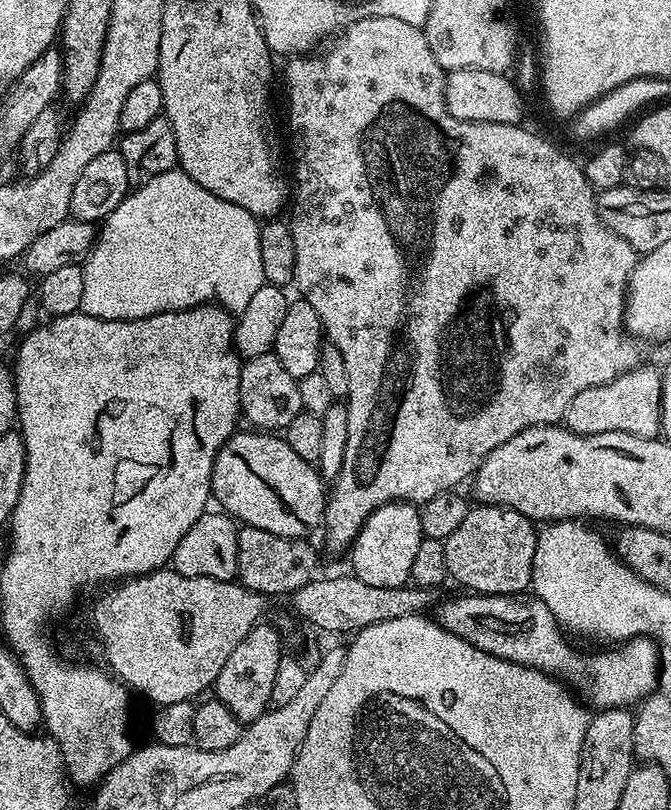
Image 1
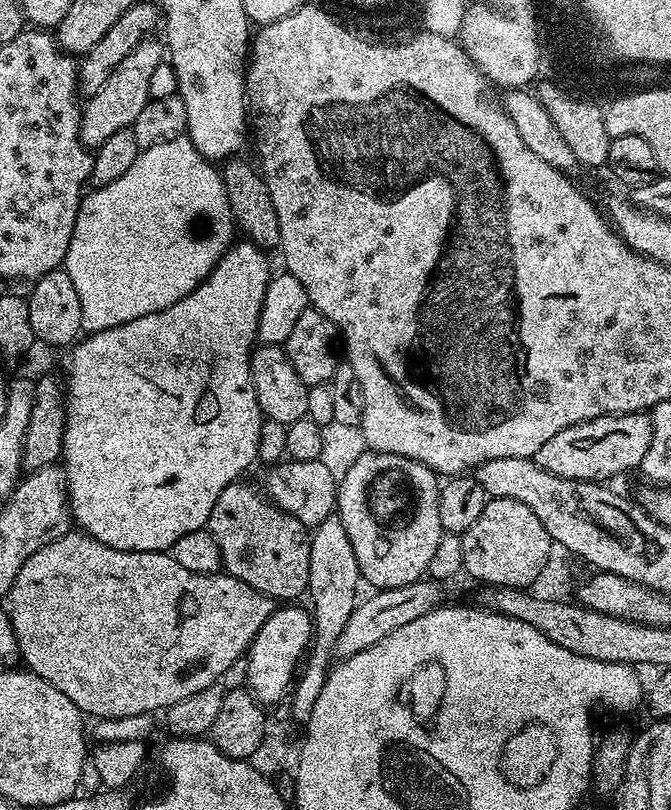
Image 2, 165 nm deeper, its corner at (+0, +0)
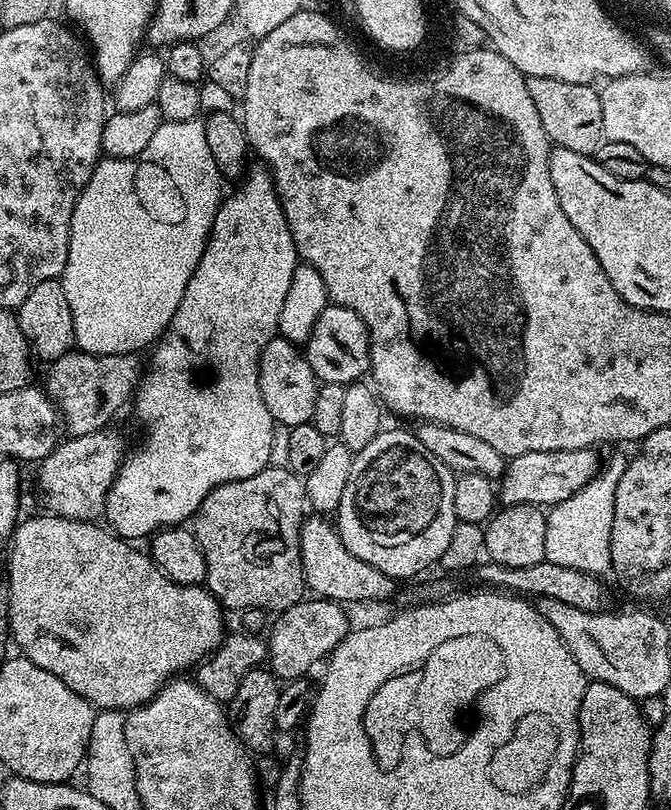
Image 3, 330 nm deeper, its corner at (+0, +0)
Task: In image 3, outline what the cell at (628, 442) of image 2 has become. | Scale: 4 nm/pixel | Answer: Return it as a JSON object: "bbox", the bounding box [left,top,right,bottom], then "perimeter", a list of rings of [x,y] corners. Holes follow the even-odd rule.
{"bbox":[498,448,602,509],"perimeter":[[[596,448],[582,450],[538,450],[530,454],[518,454],[505,463],[504,474],[498,481],[498,500],[501,505],[534,504],[538,508],[551,509],[553,504],[566,502],[586,482],[596,477],[602,460],[596,457]]]}

